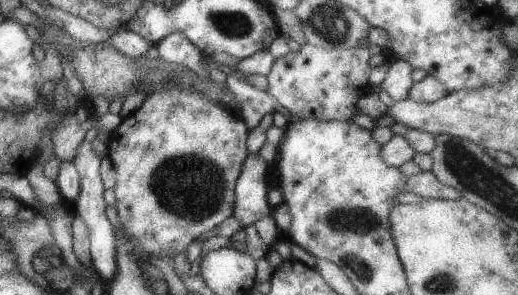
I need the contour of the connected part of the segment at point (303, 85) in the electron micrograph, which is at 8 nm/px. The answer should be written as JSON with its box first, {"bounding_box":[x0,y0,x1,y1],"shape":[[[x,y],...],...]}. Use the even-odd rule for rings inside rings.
{"bounding_box":[267,43,369,121],"shape":[[[306,43],[299,50],[290,50],[274,59],[267,73],[267,90],[280,107],[299,118],[320,121],[350,121],[359,113],[357,99],[369,77],[369,51],[367,48],[338,48],[325,50]]]}

